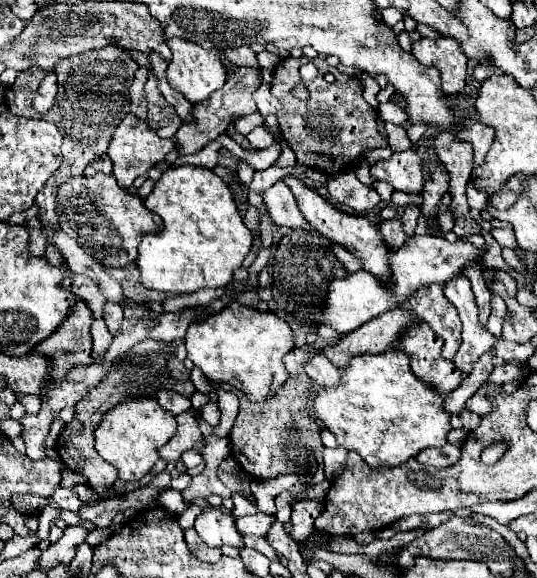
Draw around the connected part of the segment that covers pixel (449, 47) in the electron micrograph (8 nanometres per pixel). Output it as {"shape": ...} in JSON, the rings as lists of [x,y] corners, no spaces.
{"shape":[[[419,39],[413,43],[413,55],[425,67],[437,67],[441,73],[441,89],[445,95],[455,95],[465,87],[467,57],[455,39]]]}

